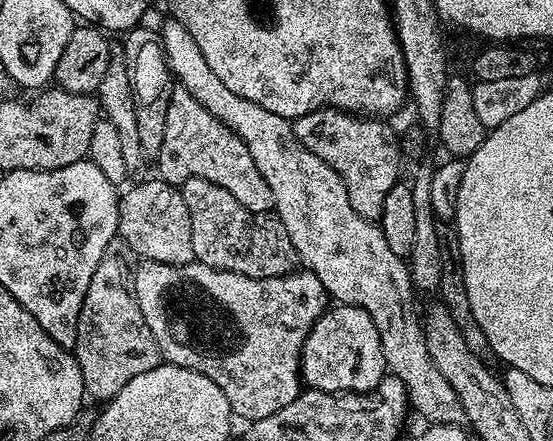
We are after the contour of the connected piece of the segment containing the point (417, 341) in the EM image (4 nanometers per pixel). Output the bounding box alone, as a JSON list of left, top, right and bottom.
[161,18,465,425]

